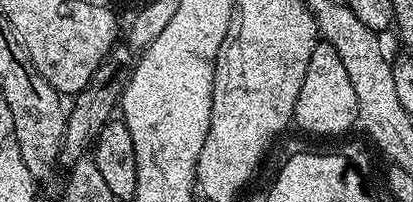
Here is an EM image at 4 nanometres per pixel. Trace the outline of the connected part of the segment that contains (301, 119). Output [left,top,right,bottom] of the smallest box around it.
[293,41,357,135]

